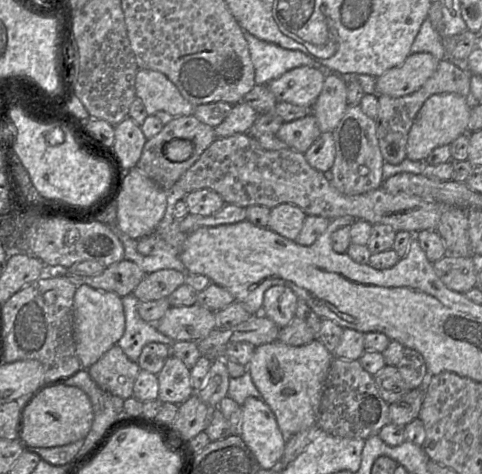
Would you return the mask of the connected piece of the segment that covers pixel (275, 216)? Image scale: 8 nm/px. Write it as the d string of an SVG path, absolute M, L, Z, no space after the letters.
M283 203L271 209L268 228L291 241L295 241L306 217L307 215L298 206Z

